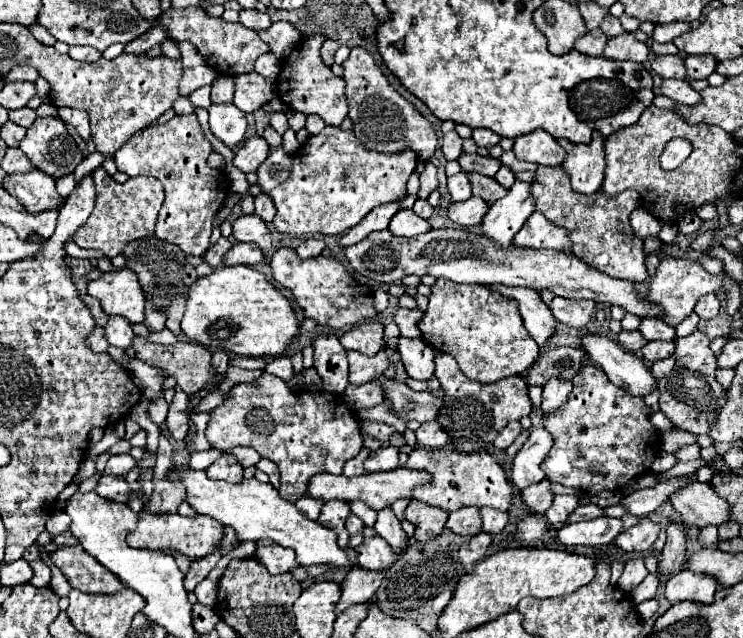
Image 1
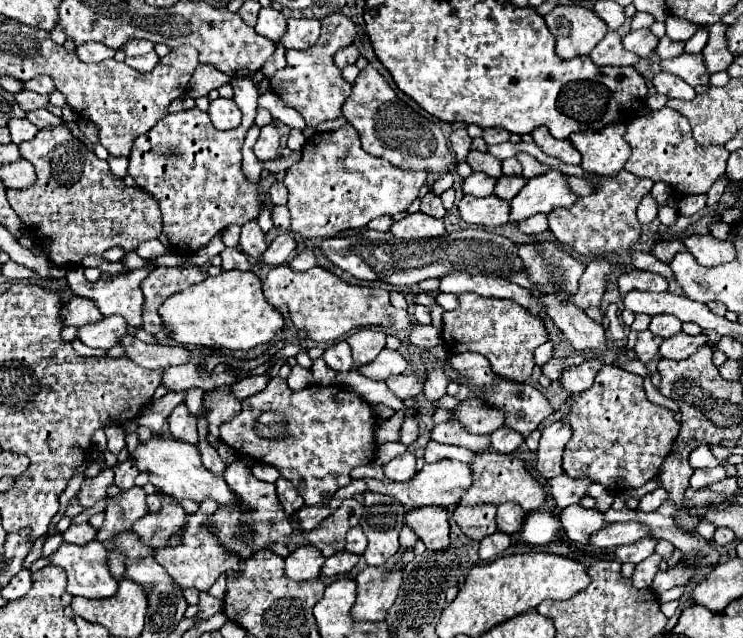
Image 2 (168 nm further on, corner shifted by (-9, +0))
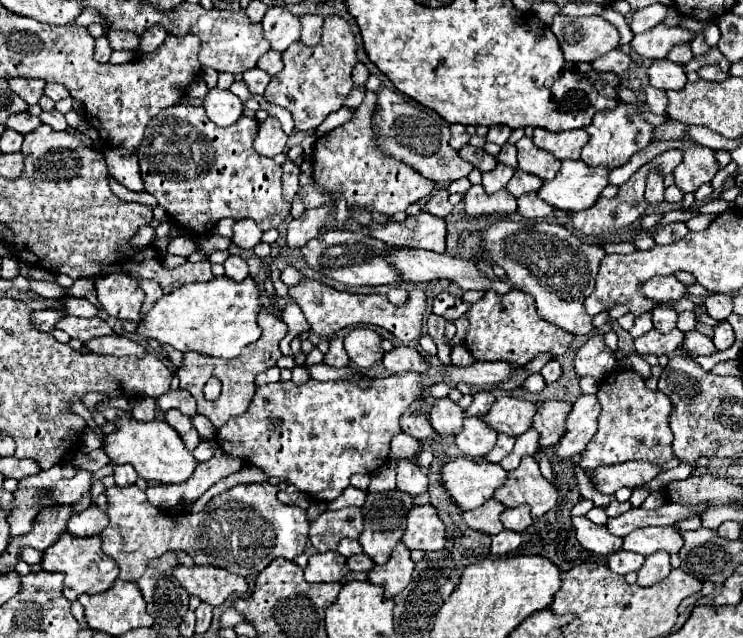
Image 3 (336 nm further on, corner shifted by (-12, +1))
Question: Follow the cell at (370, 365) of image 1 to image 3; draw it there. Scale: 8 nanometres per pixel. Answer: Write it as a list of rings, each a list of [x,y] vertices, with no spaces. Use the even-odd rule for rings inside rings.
[[[394,347],[382,357],[384,367],[390,373],[404,373],[404,371],[416,371],[426,373],[430,369],[430,363],[424,359],[424,355],[416,347]]]

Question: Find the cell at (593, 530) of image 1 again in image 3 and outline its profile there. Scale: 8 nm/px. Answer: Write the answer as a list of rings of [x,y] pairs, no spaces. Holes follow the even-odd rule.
[[[642,527],[624,537],[624,549],[640,555],[652,555],[660,549],[670,555],[677,554],[682,549],[682,537],[674,527]]]

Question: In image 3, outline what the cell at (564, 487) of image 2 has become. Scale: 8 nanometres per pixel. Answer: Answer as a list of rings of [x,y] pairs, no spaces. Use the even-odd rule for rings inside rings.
[[[628,461],[620,465],[608,465],[590,471],[590,479],[596,479],[594,487],[606,495],[616,493],[620,487],[638,487],[652,481],[662,471],[662,465],[648,461]]]

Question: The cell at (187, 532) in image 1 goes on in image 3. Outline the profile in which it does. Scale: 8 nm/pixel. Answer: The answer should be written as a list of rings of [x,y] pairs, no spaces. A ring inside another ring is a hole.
[[[174,567],[174,577],[186,587],[190,595],[196,595],[200,601],[220,607],[228,597],[238,597],[248,591],[244,577],[238,577],[226,569],[218,567]]]

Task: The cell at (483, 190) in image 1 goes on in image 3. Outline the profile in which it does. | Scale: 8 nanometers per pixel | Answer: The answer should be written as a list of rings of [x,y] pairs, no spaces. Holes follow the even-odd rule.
[[[516,169],[514,177],[508,181],[506,189],[514,195],[514,197],[520,197],[524,193],[530,193],[530,191],[538,191],[540,185],[544,185],[544,181],[536,175],[530,175],[530,173],[524,173],[520,169]]]

